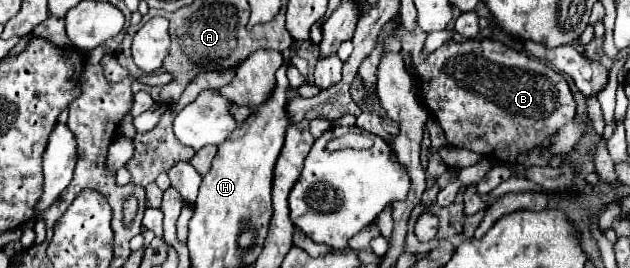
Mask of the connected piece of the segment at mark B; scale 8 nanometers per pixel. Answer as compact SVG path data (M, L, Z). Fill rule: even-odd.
M397 22L383 26L375 48L357 70L363 88L373 96L377 96L377 66L387 34L399 36L401 54L411 56L423 106L431 118L437 118L449 142L459 148L479 152L487 158L501 158L503 162L515 162L517 154L545 146L547 138L577 114L577 104L567 80L545 62L529 58L527 52L513 50L499 40L471 38L461 42L453 40L431 54L423 54L427 32L419 26L409 32Z

